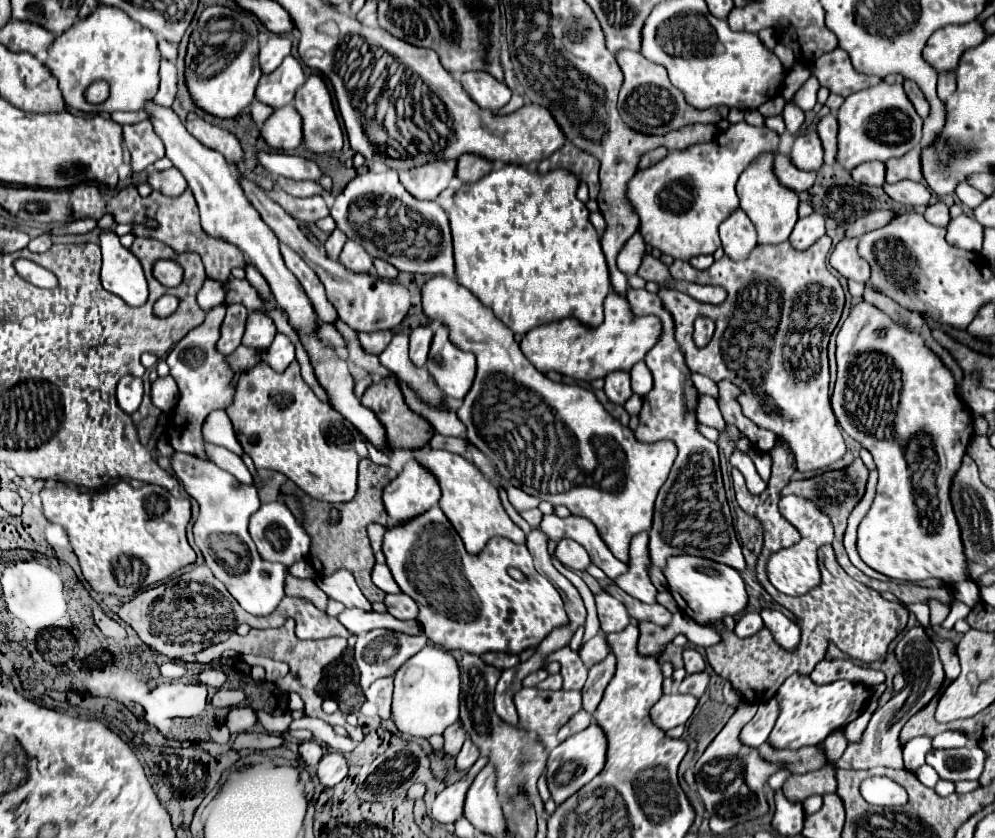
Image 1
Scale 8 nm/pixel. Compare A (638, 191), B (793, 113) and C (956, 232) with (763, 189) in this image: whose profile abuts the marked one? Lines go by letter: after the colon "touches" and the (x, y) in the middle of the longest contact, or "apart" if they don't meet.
A: touches (744, 170)
B: apart
C: apart

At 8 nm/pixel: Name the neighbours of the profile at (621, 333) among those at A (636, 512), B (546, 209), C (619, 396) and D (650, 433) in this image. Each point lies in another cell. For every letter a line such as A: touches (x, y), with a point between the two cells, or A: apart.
A: touches (528, 360)
B: touches (575, 318)
C: touches (615, 371)
D: touches (643, 315)

